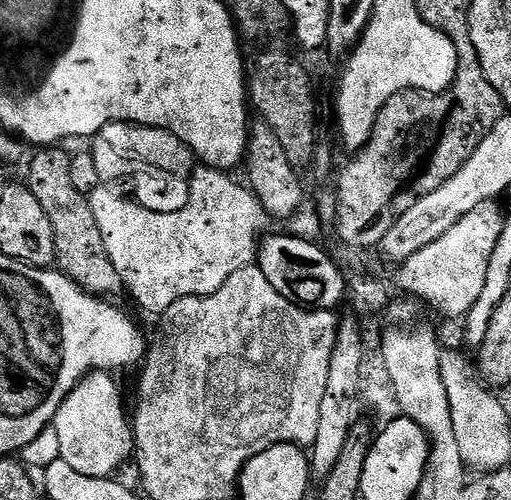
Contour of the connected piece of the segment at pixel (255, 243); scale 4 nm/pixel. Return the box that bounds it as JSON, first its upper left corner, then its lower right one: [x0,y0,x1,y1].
[90,166,267,314]

